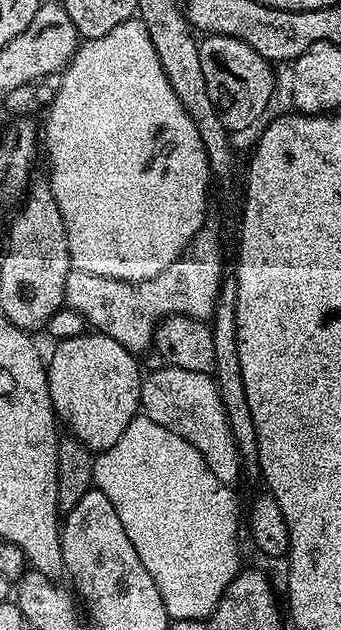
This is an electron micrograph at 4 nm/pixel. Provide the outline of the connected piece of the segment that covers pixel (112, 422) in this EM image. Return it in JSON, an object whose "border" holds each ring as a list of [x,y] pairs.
{"border":[[[82,333],[70,339],[60,340],[56,344],[53,356],[48,356],[45,372],[47,385],[51,393],[51,405],[58,420],[69,426],[68,434],[77,439],[91,453],[100,453],[111,449],[119,437],[123,437],[123,429],[131,425],[131,421],[141,406],[141,382],[143,370],[137,364],[138,356],[127,350],[119,341],[100,333]]]}

